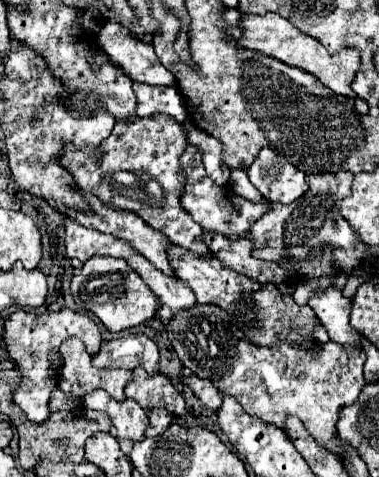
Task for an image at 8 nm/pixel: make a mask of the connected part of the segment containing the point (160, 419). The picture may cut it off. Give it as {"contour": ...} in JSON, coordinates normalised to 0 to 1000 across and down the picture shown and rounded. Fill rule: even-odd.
{"contour":[[[409,853],[393,862],[393,899],[388,899],[388,916],[409,916],[420,912],[430,899],[446,895],[446,887],[456,883],[456,870],[446,862],[435,862],[430,853]]]}

